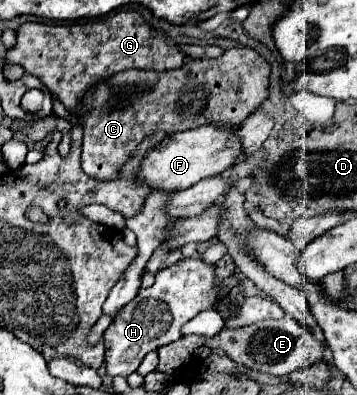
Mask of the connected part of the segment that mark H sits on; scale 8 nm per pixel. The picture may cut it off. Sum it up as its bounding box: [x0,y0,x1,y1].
[104,258,234,378]

